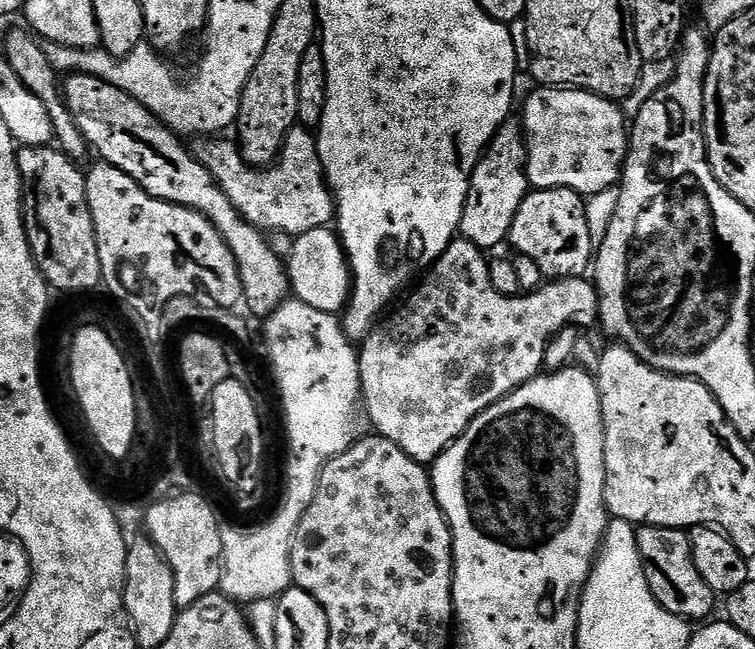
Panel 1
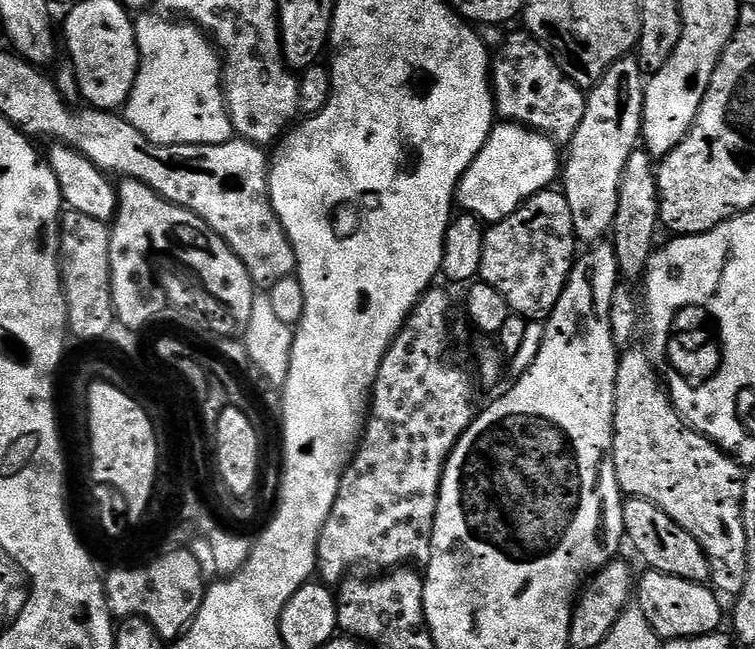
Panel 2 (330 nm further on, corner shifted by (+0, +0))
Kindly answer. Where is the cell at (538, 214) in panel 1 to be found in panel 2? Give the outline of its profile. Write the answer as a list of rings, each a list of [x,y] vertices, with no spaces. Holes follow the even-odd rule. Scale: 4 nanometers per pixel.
[[[545,190],[485,231],[479,279],[506,298],[509,313],[540,322],[554,310],[566,286],[578,255],[576,247],[574,222],[563,191]]]

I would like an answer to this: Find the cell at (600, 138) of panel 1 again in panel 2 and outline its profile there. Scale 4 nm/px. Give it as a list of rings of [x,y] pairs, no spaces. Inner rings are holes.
[[[500,122],[493,127],[482,150],[470,162],[464,177],[456,186],[455,203],[465,213],[475,216],[485,225],[502,222],[532,196],[551,189],[562,172],[562,158],[554,152],[555,145],[540,132],[533,132],[523,124]]]

